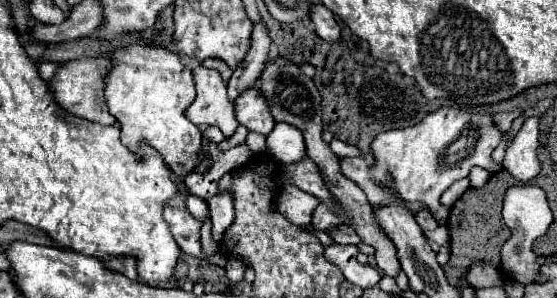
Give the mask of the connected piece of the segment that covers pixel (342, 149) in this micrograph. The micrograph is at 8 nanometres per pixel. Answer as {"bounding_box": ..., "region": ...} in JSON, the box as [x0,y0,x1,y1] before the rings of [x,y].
{"bounding_box":[330,139,358,157],"region":[[[332,139],[330,143],[330,149],[336,157],[348,157],[348,155],[358,155],[358,149],[356,147],[350,147],[346,143],[342,143],[340,139]]]}

